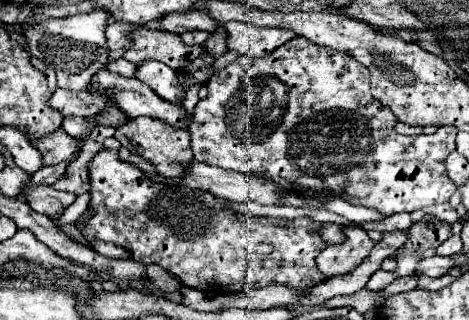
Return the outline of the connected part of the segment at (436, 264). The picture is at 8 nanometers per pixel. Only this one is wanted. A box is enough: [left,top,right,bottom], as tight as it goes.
[415,256,453,276]

